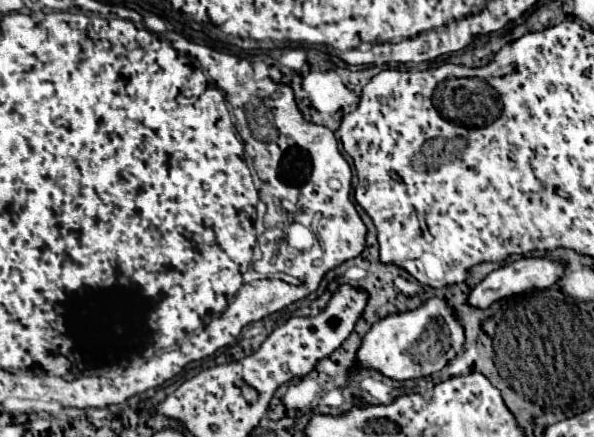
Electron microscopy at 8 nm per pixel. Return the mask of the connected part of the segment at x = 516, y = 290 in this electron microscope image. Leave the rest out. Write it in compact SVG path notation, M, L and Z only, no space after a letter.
M522 258L522 260L516 260L516 262L508 264L508 266L498 268L490 276L486 276L472 290L470 304L484 310L490 304L498 302L500 298L506 298L506 296L512 296L512 294L520 294L520 292L530 290L530 288L548 288L548 286L556 284L564 276L564 270L566 270L566 262L562 262L562 260L548 260L548 258Z

